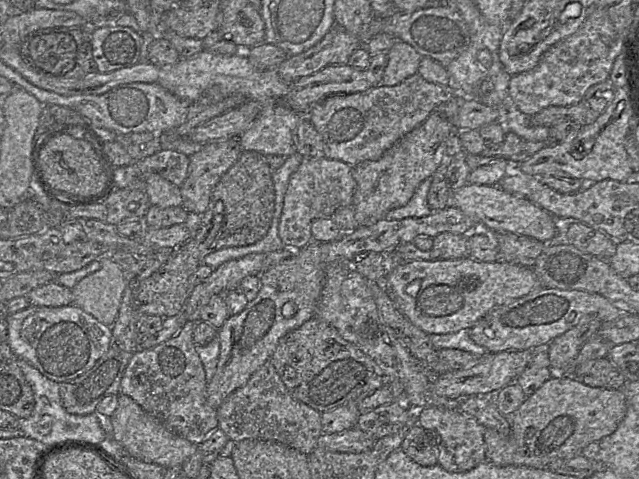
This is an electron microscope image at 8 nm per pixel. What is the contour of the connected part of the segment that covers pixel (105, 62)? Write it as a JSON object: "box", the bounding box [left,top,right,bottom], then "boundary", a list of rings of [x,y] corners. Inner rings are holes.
{"box":[91,27,142,73],"boundary":[[[129,27],[93,29],[91,45],[98,72],[109,73],[139,63],[142,42],[142,34]]]}

